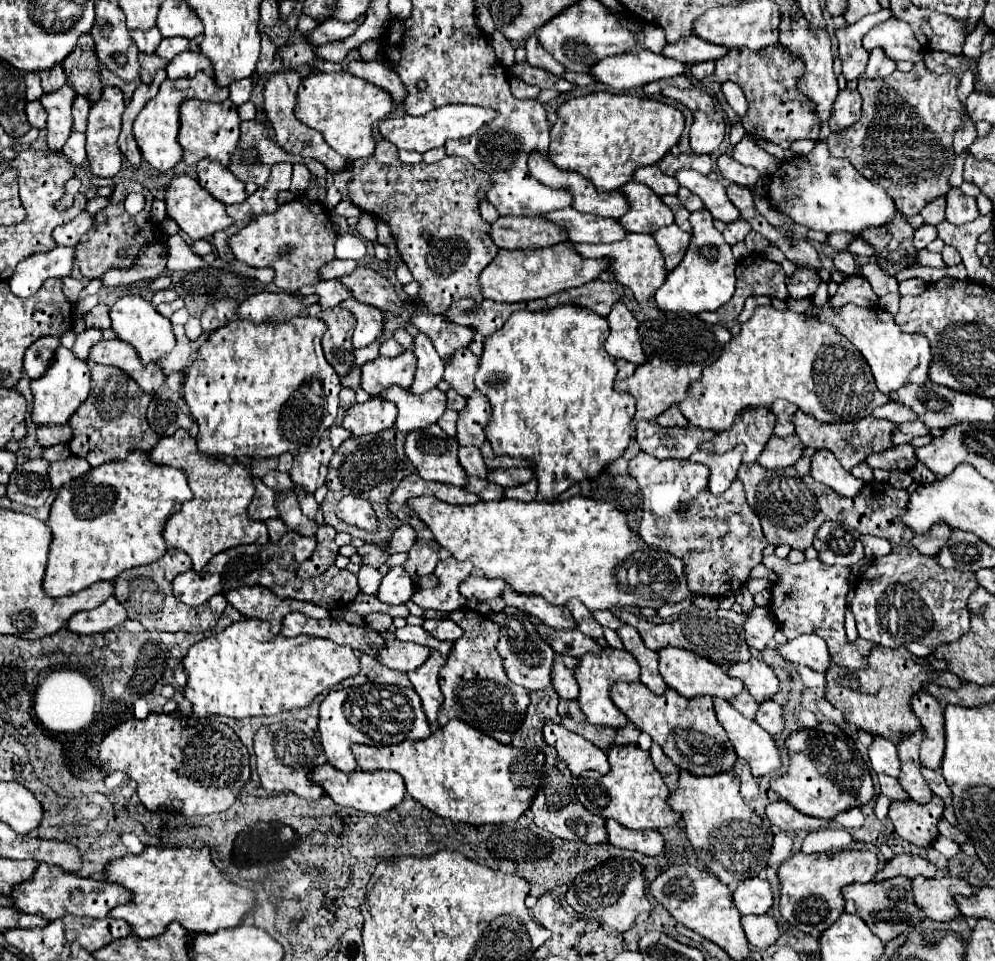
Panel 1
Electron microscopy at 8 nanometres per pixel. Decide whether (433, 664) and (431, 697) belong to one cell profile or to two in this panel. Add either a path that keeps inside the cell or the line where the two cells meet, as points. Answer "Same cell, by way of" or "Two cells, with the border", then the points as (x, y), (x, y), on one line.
Same cell, by way of (431, 681)

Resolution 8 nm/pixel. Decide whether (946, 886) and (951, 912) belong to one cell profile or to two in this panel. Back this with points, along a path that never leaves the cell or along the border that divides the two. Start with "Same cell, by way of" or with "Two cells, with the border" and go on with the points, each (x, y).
Same cell, by way of (943, 908)

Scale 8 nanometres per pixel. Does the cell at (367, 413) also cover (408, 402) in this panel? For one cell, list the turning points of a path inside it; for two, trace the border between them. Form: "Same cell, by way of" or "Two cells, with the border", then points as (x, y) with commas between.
Two cells, with the border (380, 396), (380, 398), (393, 402), (397, 406), (398, 415), (395, 421), (395, 426)

